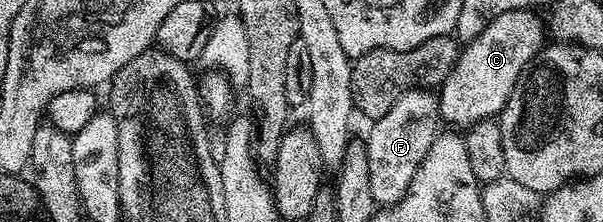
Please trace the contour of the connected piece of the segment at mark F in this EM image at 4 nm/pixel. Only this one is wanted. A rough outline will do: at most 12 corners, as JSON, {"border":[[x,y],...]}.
{"border":[[403,94],[364,143],[372,198],[404,198],[438,137],[437,95]]}

